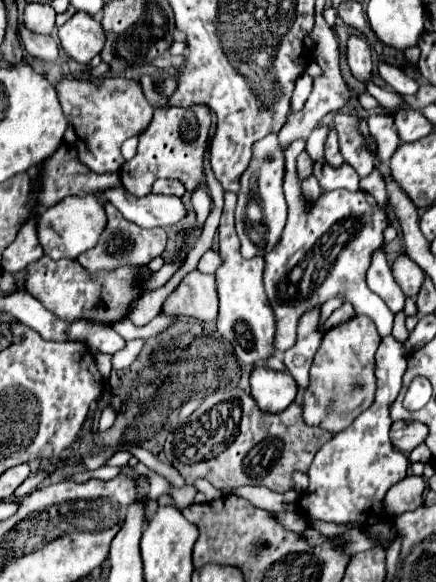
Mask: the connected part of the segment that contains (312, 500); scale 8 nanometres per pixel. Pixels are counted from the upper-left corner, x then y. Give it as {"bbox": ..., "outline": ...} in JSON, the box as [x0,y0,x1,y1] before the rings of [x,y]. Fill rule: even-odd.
{"bbox":[300,335,408,525],"outline":[[[388,335],[382,339],[382,343],[376,351],[378,393],[376,393],[374,405],[370,409],[366,409],[366,413],[358,415],[350,427],[336,433],[326,445],[322,445],[322,449],[316,453],[314,461],[312,461],[312,467],[308,471],[310,485],[308,485],[308,491],[300,499],[300,509],[310,511],[310,517],[322,519],[322,521],[334,521],[334,523],[352,521],[356,525],[360,523],[360,517],[364,517],[364,515],[366,515],[366,523],[370,523],[370,525],[386,519],[386,513],[382,509],[382,499],[394,483],[398,483],[400,479],[406,477],[406,469],[408,469],[408,457],[404,453],[396,451],[390,437],[388,437],[388,431],[392,425],[392,419],[388,415],[388,405],[398,397],[404,373],[406,373],[406,349],[400,341],[396,341],[392,335]]]}

